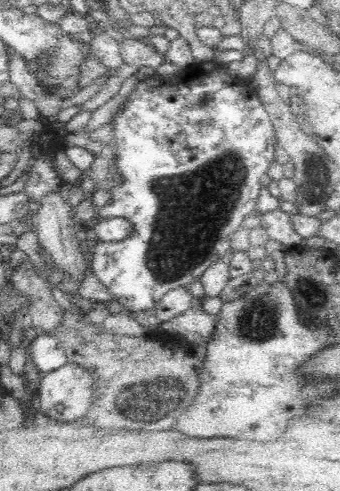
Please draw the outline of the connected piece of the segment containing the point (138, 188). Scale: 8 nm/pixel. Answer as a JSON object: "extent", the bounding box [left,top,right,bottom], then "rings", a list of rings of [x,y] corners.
{"extent":[91,66,302,313],"rings":[[[209,66],[198,75],[183,79],[174,78],[168,82],[167,79],[161,77],[159,74],[149,77],[144,81],[141,81],[137,88],[132,92],[132,95],[127,97],[123,103],[125,106],[123,109],[117,109],[113,113],[113,117],[110,119],[113,122],[114,139],[113,143],[116,146],[117,153],[115,163],[117,165],[118,173],[123,174],[123,181],[116,183],[111,188],[111,198],[107,204],[105,204],[101,211],[100,216],[102,219],[110,217],[121,217],[133,222],[135,232],[129,235],[127,239],[118,241],[116,244],[101,243],[96,241],[93,246],[93,252],[91,255],[91,269],[92,274],[107,287],[107,291],[111,295],[115,295],[115,299],[118,299],[124,307],[127,307],[129,313],[145,313],[145,311],[153,312],[157,303],[161,301],[161,297],[171,291],[171,289],[179,289],[179,287],[186,287],[189,283],[193,283],[196,279],[203,275],[203,272],[213,265],[219,257],[223,257],[230,249],[231,236],[235,231],[243,225],[243,221],[249,216],[250,213],[261,214],[261,226],[267,231],[269,238],[282,243],[287,249],[295,247],[301,243],[302,237],[296,233],[293,228],[290,219],[290,213],[281,209],[275,213],[261,212],[257,210],[257,199],[259,199],[261,189],[261,178],[266,176],[269,166],[275,160],[275,148],[278,141],[276,133],[269,117],[266,112],[263,102],[260,97],[257,96],[256,90],[251,85],[251,82],[239,77],[227,76],[225,72],[221,72],[218,66]]]}

